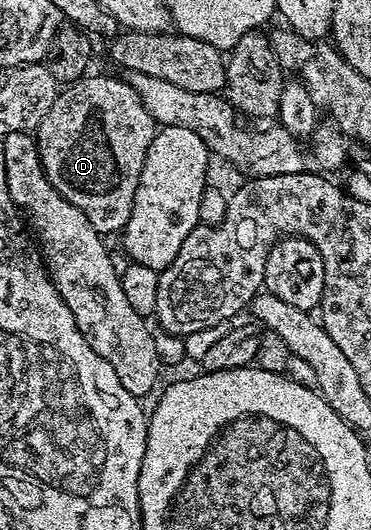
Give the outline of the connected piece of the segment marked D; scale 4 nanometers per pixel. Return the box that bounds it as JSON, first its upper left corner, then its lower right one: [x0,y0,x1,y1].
[36,76,155,236]

